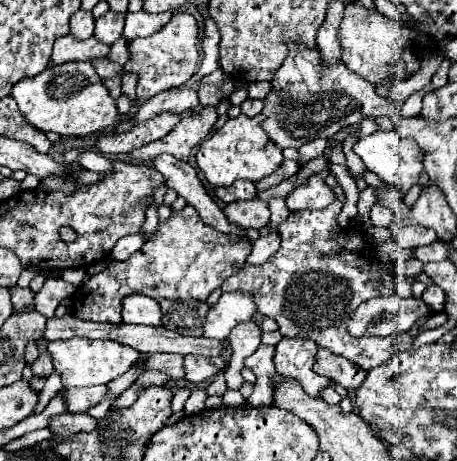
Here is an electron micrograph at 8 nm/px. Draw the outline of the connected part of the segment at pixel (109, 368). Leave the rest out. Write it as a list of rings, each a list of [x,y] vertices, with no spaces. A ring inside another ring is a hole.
[[[68,339],[68,341],[50,341],[48,351],[54,359],[54,369],[62,375],[64,387],[90,387],[104,385],[112,379],[124,375],[140,357],[140,353],[128,345],[116,341],[88,341],[88,339]]]

